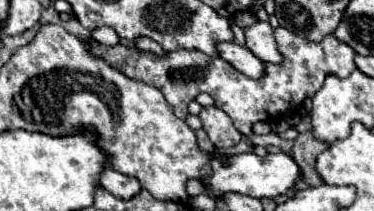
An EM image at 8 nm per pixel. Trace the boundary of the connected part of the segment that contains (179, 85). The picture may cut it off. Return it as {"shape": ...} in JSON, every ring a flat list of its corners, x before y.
{"shape":[[284,27,276,29,276,43,278,51,284,55,282,65,266,65,266,75,262,79,250,79,244,77,240,71,236,71,232,65,228,65,222,57,210,57,202,51,172,51,164,55,144,53,136,47,128,47,124,43,118,43,114,47,106,47,98,41,86,41,88,51,100,59,104,59,114,69,120,69,130,79,142,81,146,85,156,87,162,91,166,101,172,105,174,115,180,119,188,117,188,103,196,99,198,93,208,93,214,97,216,107,222,109,234,123,234,127,242,135,252,135,252,125,258,121,278,121,286,115,294,115,294,111,300,111,300,105,306,97,312,97,320,87,328,73,336,73,338,77,348,77,356,65,354,65,354,51,336,41,334,35,324,37,320,43,304,41,302,37,290,33]]}

